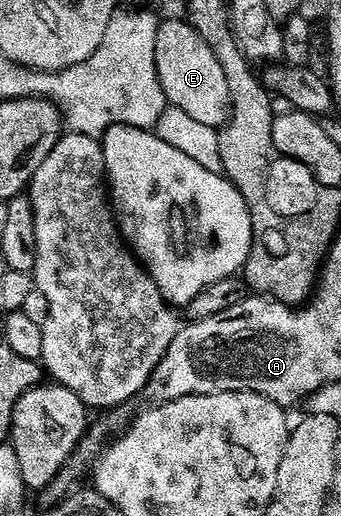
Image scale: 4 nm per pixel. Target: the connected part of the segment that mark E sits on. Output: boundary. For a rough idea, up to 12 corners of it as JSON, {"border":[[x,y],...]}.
{"border":[[182,19],[160,23],[156,70],[170,107],[228,123],[225,70]]}

